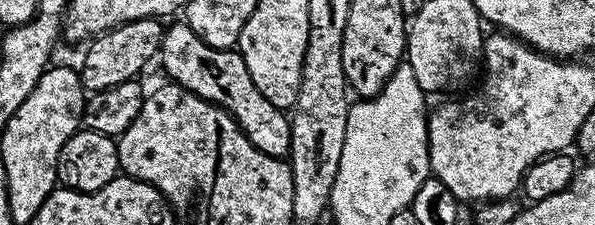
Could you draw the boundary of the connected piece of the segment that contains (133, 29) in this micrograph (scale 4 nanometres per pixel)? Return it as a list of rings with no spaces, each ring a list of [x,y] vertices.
[[[138,19],[95,36],[87,46],[89,49],[84,57],[84,67],[80,69],[82,86],[88,93],[93,93],[137,78],[139,72],[161,52],[164,31],[161,20]]]

